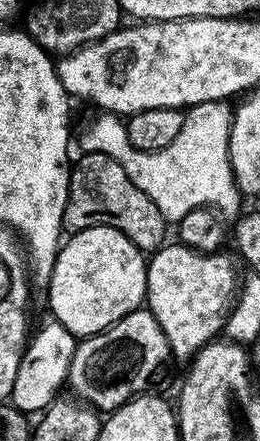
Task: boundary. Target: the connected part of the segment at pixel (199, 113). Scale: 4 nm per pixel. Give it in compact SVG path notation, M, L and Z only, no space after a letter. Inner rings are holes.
M208 101L190 105L184 110L185 118L179 135L175 135L175 140L159 151L139 151L127 135L125 121L118 114L101 111L96 114L98 117L82 131L80 148L86 153L102 153L115 159L115 163L119 163L119 167L127 171L131 183L135 183L135 187L139 187L139 191L143 191L143 195L147 195L151 203L155 203L155 207L163 211L166 222L176 223L183 219L183 215L191 211L207 208L217 210L226 219L233 219L243 209L241 206L243 194L237 187L236 179L233 178L233 167L229 158L231 152L229 136L233 126L233 111L234 106L229 101Z

